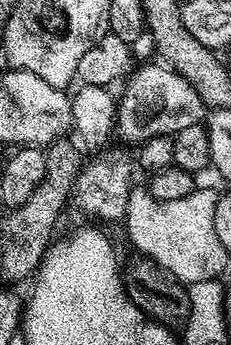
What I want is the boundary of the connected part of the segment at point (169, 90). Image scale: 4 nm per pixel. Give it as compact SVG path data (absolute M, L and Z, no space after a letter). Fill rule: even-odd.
M144 63L138 67L138 75L130 75L138 83L126 83L124 94L119 94L116 122L118 133L128 141L143 143L149 137L173 135L186 127L186 107L206 107L204 101L196 94L195 87L175 69L164 63ZM150 91L150 97L146 95Z

